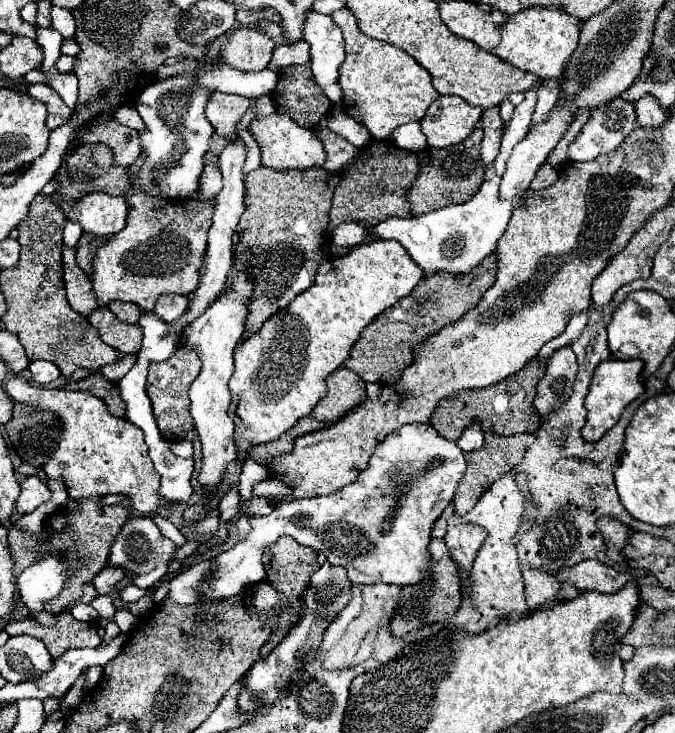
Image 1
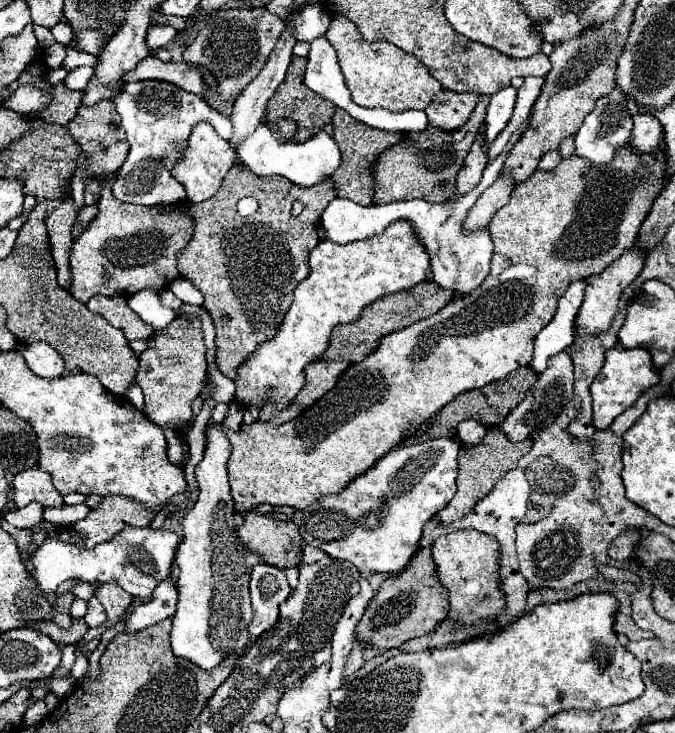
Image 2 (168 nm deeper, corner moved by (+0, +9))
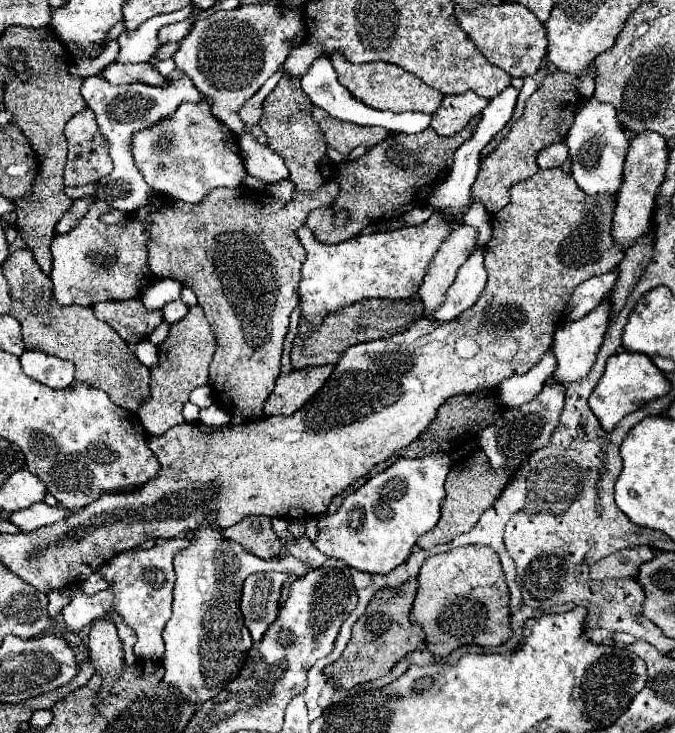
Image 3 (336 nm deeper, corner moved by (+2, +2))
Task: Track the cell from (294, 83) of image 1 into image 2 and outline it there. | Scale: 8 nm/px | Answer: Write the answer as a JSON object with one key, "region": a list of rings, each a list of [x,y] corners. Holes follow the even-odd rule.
{"region":[[[292,56],[292,62],[288,66],[286,78],[284,82],[278,86],[276,94],[270,98],[268,102],[268,112],[266,112],[266,124],[268,128],[276,128],[276,122],[280,118],[290,118],[296,120],[298,126],[298,134],[292,138],[292,142],[306,142],[308,138],[312,138],[314,134],[318,134],[334,116],[334,104],[330,104],[328,100],[324,100],[322,96],[318,96],[316,92],[310,92],[310,88],[306,88],[304,84],[304,68],[306,68],[306,58],[298,58]]]}

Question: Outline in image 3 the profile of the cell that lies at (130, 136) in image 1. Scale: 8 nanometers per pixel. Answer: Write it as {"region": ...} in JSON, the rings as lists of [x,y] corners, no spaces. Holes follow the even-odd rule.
{"region":[[[84,109],[84,111],[76,113],[66,123],[64,135],[68,141],[68,161],[64,167],[64,185],[66,187],[80,187],[80,185],[88,185],[88,183],[98,183],[102,177],[110,175],[114,165],[108,155],[108,143],[98,129],[96,115],[92,109]]]}

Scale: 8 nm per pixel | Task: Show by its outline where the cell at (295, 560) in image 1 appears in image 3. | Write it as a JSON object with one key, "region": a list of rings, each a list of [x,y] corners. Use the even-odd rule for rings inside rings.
{"region":[[[248,517],[234,527],[222,529],[222,535],[226,539],[238,541],[244,549],[250,553],[258,555],[260,559],[276,559],[282,553],[284,541],[276,535],[272,529],[272,519],[270,517]]]}

